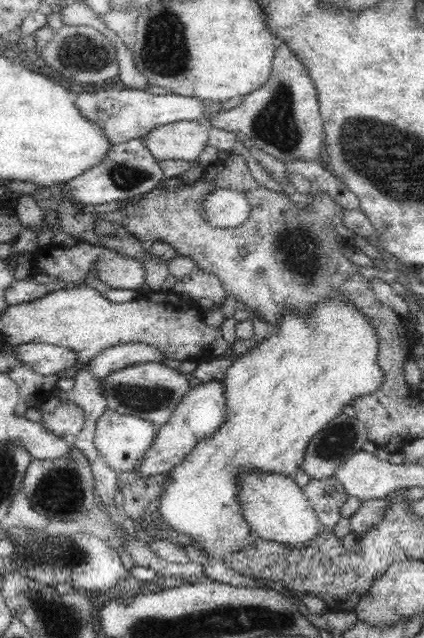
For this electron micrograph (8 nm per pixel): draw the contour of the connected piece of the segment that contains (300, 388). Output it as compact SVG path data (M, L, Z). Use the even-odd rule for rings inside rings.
M337 296L335 300L323 302L319 306L315 306L312 310L312 315L308 319L303 319L299 315L295 315L291 309L286 310L286 315L282 318L277 332L272 332L263 342L255 345L249 352L246 352L240 359L237 359L227 371L224 381L224 393L226 396L226 420L213 432L209 437L203 438L197 442L195 446L189 450L189 454L183 457L176 464L173 464L167 473L164 475L163 486L161 486L161 494L159 497L159 504L157 504L157 511L161 517L161 523L172 531L175 531L181 536L189 538L191 546L197 546L200 552L204 554L211 561L214 559L224 560L225 557L236 555L240 553L249 544L249 538L253 535L249 523L244 519L240 502L238 502L238 492L240 491L240 484L238 480L243 473L250 473L257 471L257 473L275 473L275 475L283 475L283 477L291 477L293 479L298 472L301 472L304 461L304 454L307 445L323 428L341 413L345 405L351 404L353 398L357 398L363 394L379 387L379 382L383 382L383 373L381 367L377 365L377 335L375 335L375 327L371 327L371 323L355 309L350 301L344 302L342 296Z

